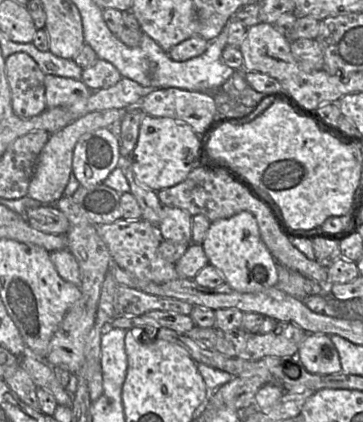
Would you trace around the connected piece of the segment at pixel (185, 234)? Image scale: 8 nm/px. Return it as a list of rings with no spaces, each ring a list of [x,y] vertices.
[[[163,206],[157,232],[162,240],[192,243],[192,215],[175,207]]]

